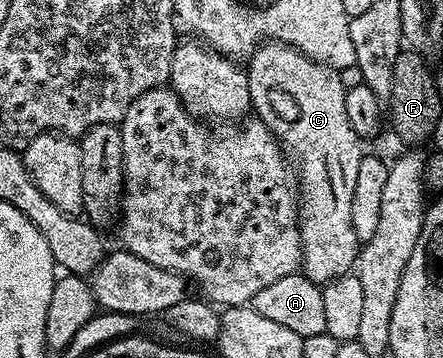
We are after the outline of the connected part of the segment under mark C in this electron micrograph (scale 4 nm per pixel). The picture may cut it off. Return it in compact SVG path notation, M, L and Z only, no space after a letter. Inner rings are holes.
M266 41L248 56L247 74L249 77L249 102L251 111L267 125L267 129L273 134L277 142L281 144L281 150L285 152L285 158L295 164L295 182L297 184L297 218L301 225L301 266L300 270L312 283L324 285L335 277L346 274L356 264L359 240L355 229L351 225L351 193L355 193L355 176L359 169L359 161L363 154L363 140L351 129L351 121L347 121L347 101L345 100L345 86L340 81L340 73L333 67L323 65L311 57L307 57L299 49L295 49L286 43Z

